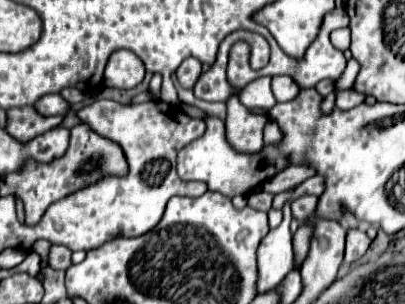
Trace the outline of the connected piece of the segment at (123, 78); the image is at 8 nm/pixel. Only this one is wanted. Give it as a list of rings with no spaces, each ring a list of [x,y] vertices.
[[[116,51],[104,73],[104,85],[106,87],[118,87],[118,89],[132,89],[144,79],[144,67],[142,61],[128,51]]]

